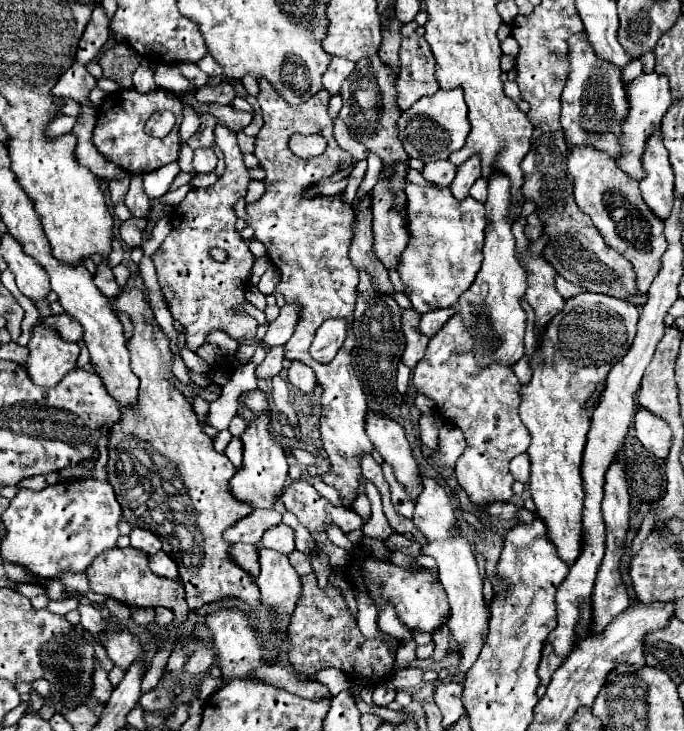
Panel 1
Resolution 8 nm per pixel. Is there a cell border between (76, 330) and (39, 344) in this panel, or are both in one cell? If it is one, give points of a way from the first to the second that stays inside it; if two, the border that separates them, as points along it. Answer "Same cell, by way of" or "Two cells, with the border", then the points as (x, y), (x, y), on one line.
Two cells, with the border (45, 318), (45, 322), (50, 327), (53, 327), (53, 330), (56, 330), (57, 334), (61, 335), (61, 338), (69, 342), (78, 342)

